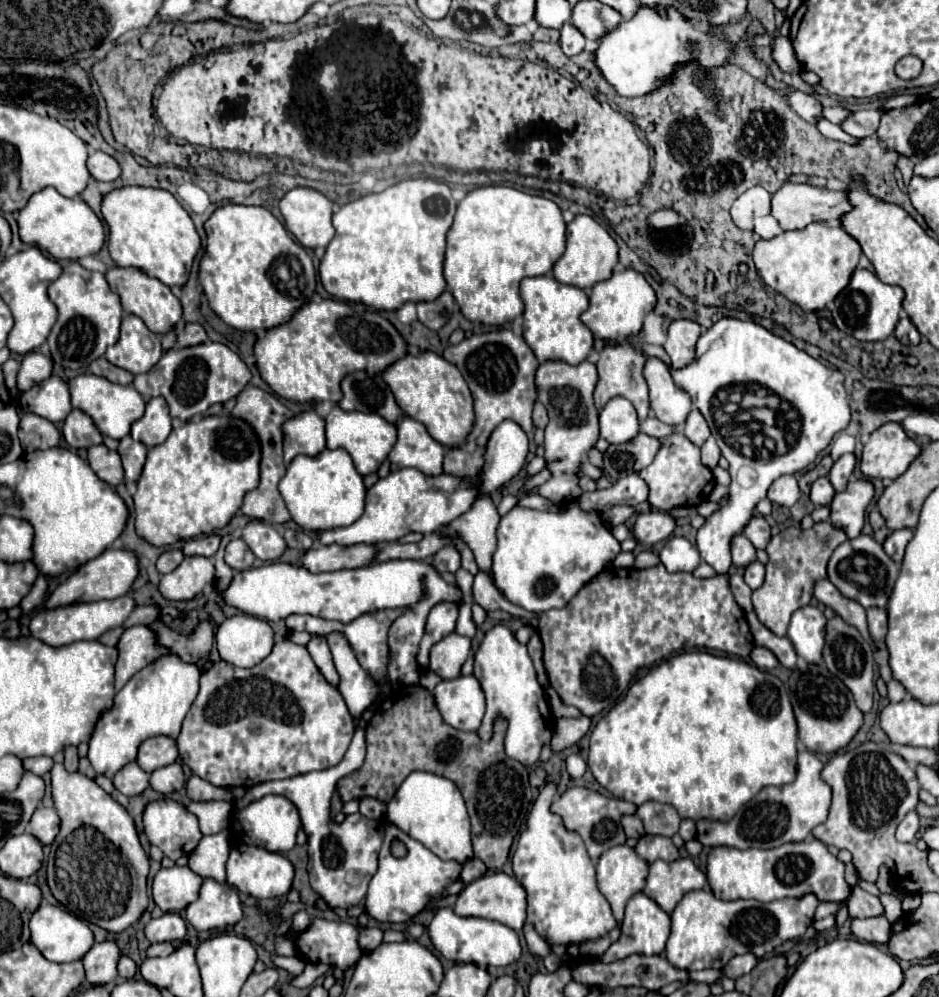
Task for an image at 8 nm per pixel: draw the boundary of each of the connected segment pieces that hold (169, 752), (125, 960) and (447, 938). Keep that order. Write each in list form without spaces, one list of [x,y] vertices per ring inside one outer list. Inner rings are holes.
[[[156,736],[156,738],[148,738],[140,750],[138,750],[138,766],[144,772],[154,772],[162,766],[168,766],[172,762],[176,762],[178,758],[178,748],[176,748],[176,740],[166,738],[166,736]]]
[[[122,956],[120,962],[118,962],[118,976],[120,976],[122,980],[130,980],[130,978],[134,978],[134,974],[136,974],[136,964],[134,964],[134,960],[128,958],[128,956]]]
[[[440,908],[434,912],[432,922],[428,924],[428,936],[434,948],[448,960],[454,962],[472,962],[478,966],[508,966],[520,958],[520,940],[518,934],[494,920],[484,918],[462,918],[454,914],[452,908]]]

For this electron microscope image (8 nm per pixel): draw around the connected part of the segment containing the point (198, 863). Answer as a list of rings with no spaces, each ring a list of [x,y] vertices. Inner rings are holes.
[[[222,830],[212,836],[204,836],[190,854],[190,868],[202,878],[218,882],[226,880],[226,860],[230,854],[230,832]]]

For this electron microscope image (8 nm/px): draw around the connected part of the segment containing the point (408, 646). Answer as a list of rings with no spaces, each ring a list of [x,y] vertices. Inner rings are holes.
[[[388,560],[382,564],[336,570],[324,574],[312,574],[302,566],[290,566],[282,562],[272,562],[260,568],[250,568],[244,572],[234,572],[230,588],[224,592],[230,606],[264,620],[282,620],[290,614],[312,614],[326,620],[338,620],[350,624],[362,614],[388,608],[408,608],[402,616],[392,622],[390,628],[390,658],[388,676],[396,684],[418,684],[418,646],[424,636],[424,626],[428,612],[440,602],[460,604],[462,592],[456,584],[448,584],[440,572],[422,560]],[[424,578],[424,582],[422,582]]]

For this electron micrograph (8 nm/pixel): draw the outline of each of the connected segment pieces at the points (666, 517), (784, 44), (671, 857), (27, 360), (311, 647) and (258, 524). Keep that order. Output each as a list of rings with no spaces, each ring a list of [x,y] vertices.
[[[650,510],[650,512],[638,514],[632,534],[642,544],[656,544],[660,540],[666,540],[674,528],[676,528],[676,522],[670,514],[660,510]]]
[[[776,36],[774,38],[774,42],[772,42],[772,58],[780,66],[782,72],[790,72],[790,74],[800,74],[802,72],[802,68],[798,64],[798,58],[794,56],[792,42],[786,36]]]
[[[642,836],[636,844],[636,852],[648,864],[652,864],[654,860],[666,860],[666,862],[678,860],[678,848],[666,836]]]
[[[30,352],[24,356],[18,370],[18,380],[16,380],[18,390],[26,392],[34,384],[40,384],[42,380],[46,380],[50,374],[52,374],[52,360],[40,352]]]
[[[314,636],[314,638],[306,644],[306,650],[310,652],[314,664],[318,666],[320,674],[328,680],[328,684],[336,686],[340,678],[338,678],[338,672],[336,672],[336,668],[334,668],[332,654],[330,654],[330,648],[328,648],[328,644],[326,644],[326,638],[318,638],[318,636]]]
[[[250,520],[242,528],[242,540],[248,544],[254,556],[264,562],[272,562],[280,558],[282,552],[286,550],[286,542],[282,534],[272,524],[266,524],[262,520]]]

